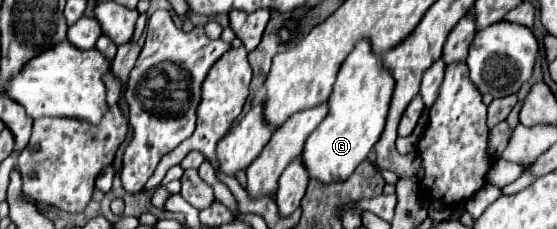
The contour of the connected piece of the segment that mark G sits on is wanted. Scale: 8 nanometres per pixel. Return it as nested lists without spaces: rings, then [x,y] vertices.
[[[360,40],[344,60],[328,98],[330,112],[304,144],[302,160],[310,178],[322,180],[324,184],[346,180],[380,140],[394,92],[394,78],[382,64],[382,56],[374,54],[368,40]]]

